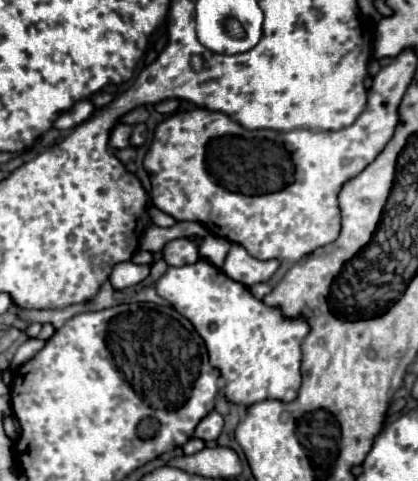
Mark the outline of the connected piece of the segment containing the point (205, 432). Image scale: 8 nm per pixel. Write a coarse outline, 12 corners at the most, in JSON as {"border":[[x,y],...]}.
{"border":[[215,410],[197,424],[195,436],[209,442],[217,440],[223,418]]}

